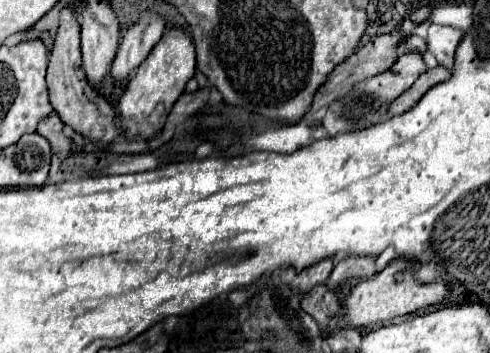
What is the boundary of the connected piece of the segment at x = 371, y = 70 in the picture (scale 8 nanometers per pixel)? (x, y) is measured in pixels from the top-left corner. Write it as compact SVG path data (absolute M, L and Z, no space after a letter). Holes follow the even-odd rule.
M399 26L399 30L397 30L397 32L371 38L365 46L361 46L361 48L359 48L355 54L351 54L345 62L337 64L337 66L335 66L335 70L327 76L327 82L325 82L325 84L321 84L321 86L319 86L319 90L315 92L315 98L313 98L313 102L311 102L309 110L307 110L307 114L303 116L303 120L311 118L317 110L321 110L321 108L329 106L331 102L335 102L337 98L341 98L343 94L347 94L347 90L349 90L353 84L357 84L359 80L365 80L365 78L369 78L369 76L373 76L373 74L379 74L381 70L387 70L387 68L395 62L397 46L399 46L399 42L401 42L401 40L403 40L403 36L405 36L405 32L403 32L403 28L401 28L401 26ZM397 32L401 32L401 36L397 36Z

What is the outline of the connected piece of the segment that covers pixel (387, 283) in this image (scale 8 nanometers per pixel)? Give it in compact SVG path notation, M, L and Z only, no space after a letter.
M393 260L387 268L383 268L381 272L377 272L375 276L371 276L369 280L359 282L351 294L347 296L345 302L345 318L341 322L337 322L339 326L347 326L347 328L373 328L379 322L385 322L389 318L395 316L403 316L409 312L417 312L423 310L431 304L437 304L439 300L443 300L447 294L447 286L437 280L431 284L419 284L413 274L411 274L411 266L407 260Z

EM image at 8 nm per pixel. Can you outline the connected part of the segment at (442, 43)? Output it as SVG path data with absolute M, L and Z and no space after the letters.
M429 24L429 36L427 36L427 52L435 56L435 60L451 68L453 66L453 56L459 40L463 38L463 30L451 28L451 26L441 26L441 24Z

